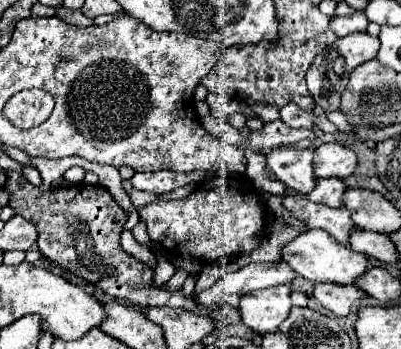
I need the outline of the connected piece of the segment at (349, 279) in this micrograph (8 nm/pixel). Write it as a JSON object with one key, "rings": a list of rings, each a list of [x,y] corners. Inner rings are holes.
{"rings":[[[311,229],[297,239],[293,239],[287,247],[283,247],[283,259],[291,265],[295,273],[313,281],[313,283],[335,283],[335,285],[355,285],[357,279],[367,271],[365,255],[349,249],[335,241],[329,233],[321,229]]]}

